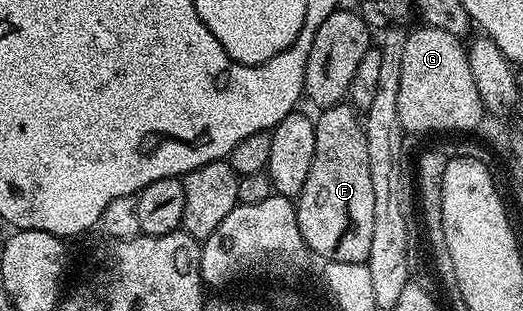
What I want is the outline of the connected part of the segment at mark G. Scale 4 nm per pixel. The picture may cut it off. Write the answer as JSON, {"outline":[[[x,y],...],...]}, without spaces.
{"outline":[[[427,25],[409,32],[402,55],[399,119],[405,132],[430,133],[433,129],[474,129],[482,121],[484,106],[461,38]]]}

